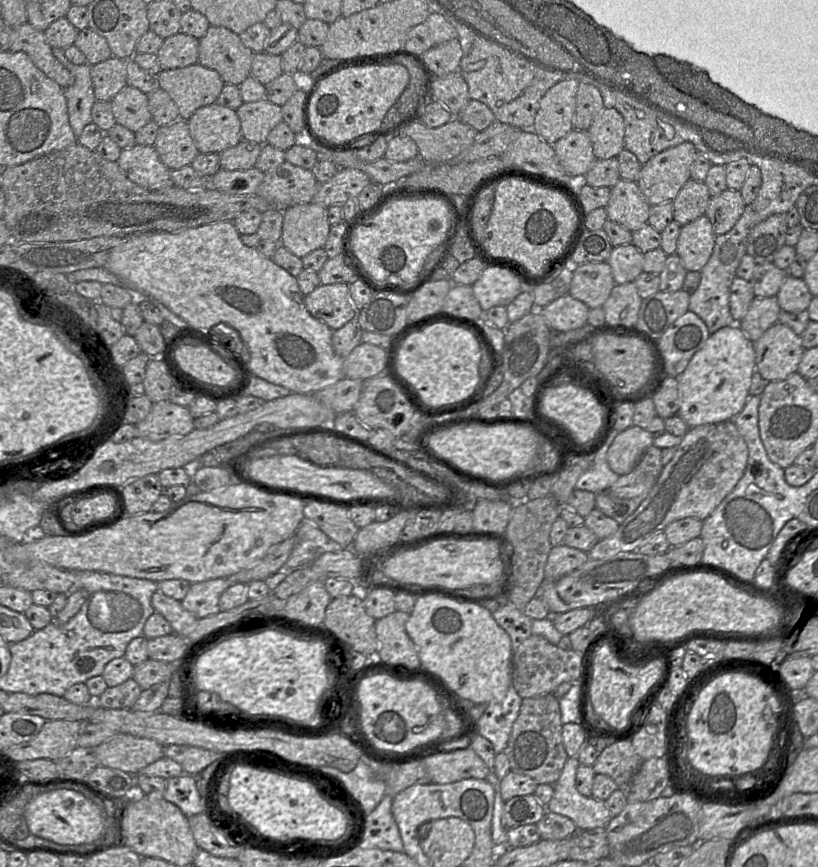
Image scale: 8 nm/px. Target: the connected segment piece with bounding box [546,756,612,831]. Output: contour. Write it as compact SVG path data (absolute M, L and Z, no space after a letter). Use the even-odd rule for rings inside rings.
M568 757L559 778L553 784L554 793L546 805L546 810L570 818L576 824L579 831L603 830L611 820L612 814L606 807L605 801L594 798L593 796L586 797L577 790L575 781L579 765L580 762L577 757Z

